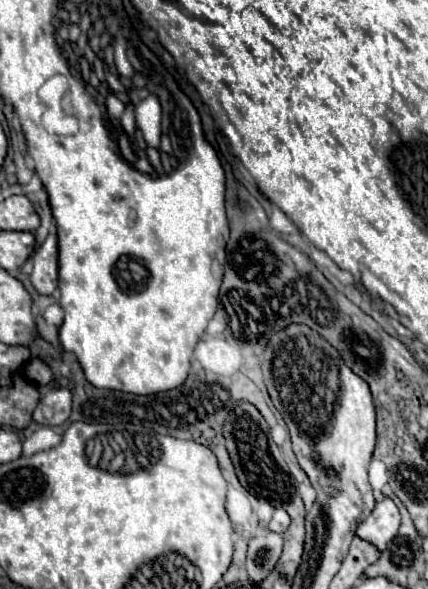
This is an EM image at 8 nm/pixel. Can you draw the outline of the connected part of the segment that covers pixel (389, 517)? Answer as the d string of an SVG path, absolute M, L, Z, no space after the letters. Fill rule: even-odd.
M381 495L371 515L357 527L357 535L365 541L371 541L373 545L377 545L379 551L383 551L387 543L397 535L399 521L401 515L393 499Z

